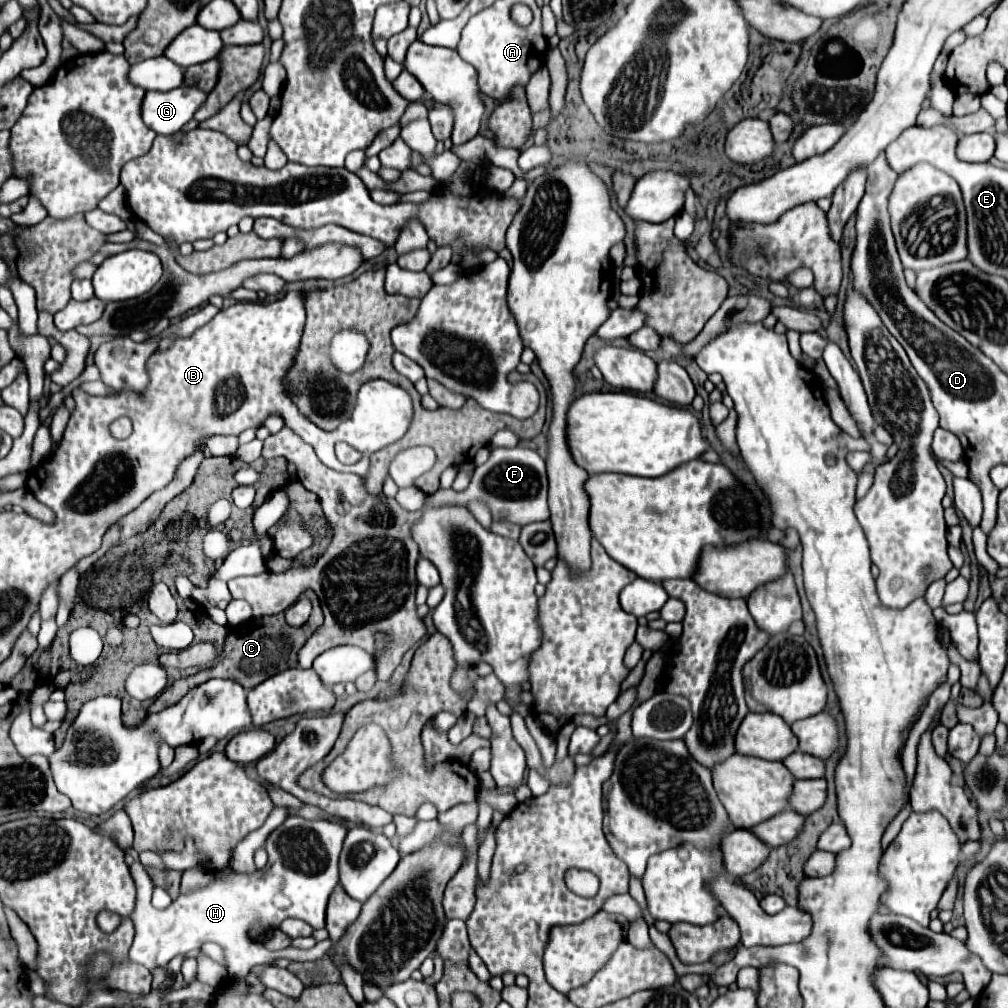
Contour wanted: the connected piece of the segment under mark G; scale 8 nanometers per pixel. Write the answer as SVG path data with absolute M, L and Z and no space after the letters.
M176 87L174 91L146 91L142 119L158 135L174 135L194 119L208 93L198 87Z

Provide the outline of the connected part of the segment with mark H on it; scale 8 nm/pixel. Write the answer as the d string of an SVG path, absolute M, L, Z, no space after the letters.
M296 815L288 817L278 829L274 829L270 833L270 837L264 845L268 851L268 863L258 875L245 879L244 874L232 871L226 879L214 877L210 885L182 893L164 911L158 911L150 905L154 883L152 883L150 875L146 873L146 867L140 861L134 861L130 865L130 871L132 871L136 889L138 889L138 901L136 901L136 909L132 915L132 921L136 927L136 937L130 947L130 953L128 953L130 961L144 965L150 971L158 969L158 967L166 967L172 957L188 953L188 951L196 951L208 941L214 941L218 945L234 943L234 941L238 941L238 937L246 935L254 925L262 925L264 929L276 929L278 921L284 921L288 917L298 917L298 919L310 923L314 929L322 929L328 899L330 899L334 887L338 885L338 857L340 857L346 833L348 833L346 825L336 823L336 821L328 821L328 819L310 821L310 819L302 819Z

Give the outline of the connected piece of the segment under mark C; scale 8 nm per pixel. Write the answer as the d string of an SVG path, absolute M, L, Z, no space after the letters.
M306 591L306 597L312 599L314 609L312 609L312 617L308 619L306 625L302 627L290 627L286 623L282 623L282 613L274 615L274 617L258 617L258 619L250 619L244 625L232 627L228 637L226 637L226 645L222 651L222 661L218 665L214 665L214 669L202 669L192 677L180 679L176 681L172 687L168 687L162 693L162 709L178 703L192 687L212 679L212 677L222 677L222 679L234 679L238 681L244 689L254 689L256 685L260 685L262 681L270 679L276 673L282 673L286 669L294 669L298 667L298 651L304 647L306 639L322 625L324 617L322 617L322 609L318 603L318 597L314 595L314 591Z

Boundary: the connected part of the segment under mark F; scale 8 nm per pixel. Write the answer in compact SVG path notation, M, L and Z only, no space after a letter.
M496 447L490 453L490 459L476 467L472 475L472 483L460 495L450 489L450 503L466 505L470 499L482 499L490 509L494 519L528 525L534 521L546 521L550 517L548 511L548 479L544 459L528 447Z

